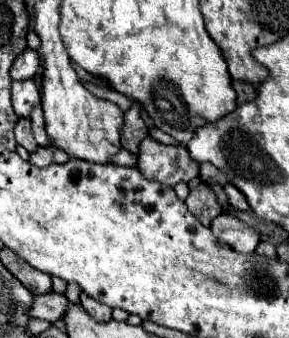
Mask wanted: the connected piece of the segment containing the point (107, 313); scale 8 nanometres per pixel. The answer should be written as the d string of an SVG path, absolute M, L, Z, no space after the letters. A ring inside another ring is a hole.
M85 291L81 293L81 305L83 305L85 311L87 311L91 317L95 317L97 321L109 321L109 319L111 319L111 307L107 307L107 305L91 299Z

